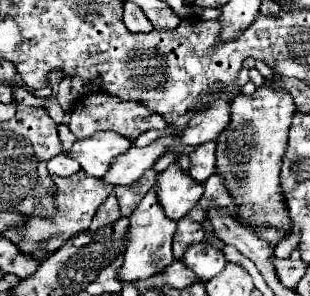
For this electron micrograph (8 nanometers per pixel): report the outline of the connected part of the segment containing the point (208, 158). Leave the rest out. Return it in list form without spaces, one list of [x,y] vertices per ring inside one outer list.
[[[207,141],[199,145],[191,155],[189,173],[197,181],[205,181],[209,175],[215,173],[215,141]]]

